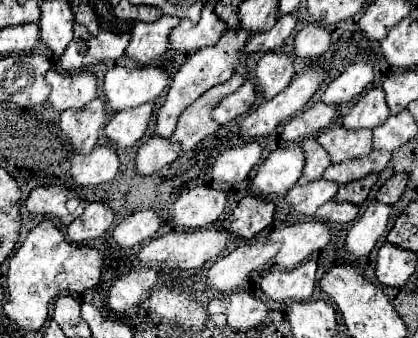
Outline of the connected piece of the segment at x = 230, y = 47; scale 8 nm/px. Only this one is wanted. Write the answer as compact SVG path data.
M242 27L240 29L228 29L220 43L214 45L214 47L204 47L200 51L196 51L194 55L190 55L186 59L186 63L178 69L178 73L174 75L172 83L170 83L170 89L168 89L168 95L166 95L166 101L164 105L160 107L158 111L158 121L156 121L156 135L160 137L170 137L176 129L176 123L178 123L178 117L180 113L192 105L202 93L206 93L210 87L214 85L220 85L224 81L228 81L232 77L232 73L236 71L236 67L240 67L240 61L244 57L244 47L250 39L250 33L244 31Z

